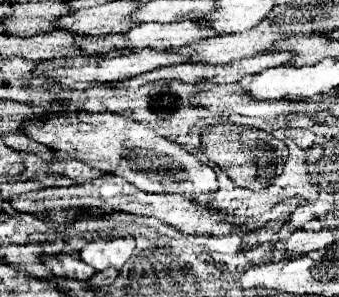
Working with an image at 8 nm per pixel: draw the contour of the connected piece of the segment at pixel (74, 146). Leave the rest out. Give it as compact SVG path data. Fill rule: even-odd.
M57 114L55 118L31 120L23 130L29 138L49 146L55 152L75 156L83 164L101 172L123 176L143 192L197 196L219 190L217 174L211 166L203 164L183 146L121 114Z

